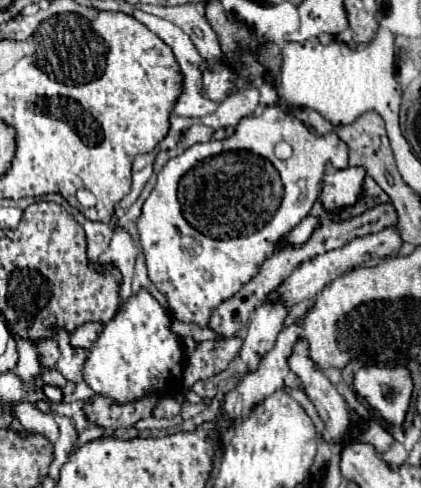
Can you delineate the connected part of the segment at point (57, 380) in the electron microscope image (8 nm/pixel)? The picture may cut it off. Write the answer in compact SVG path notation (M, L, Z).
M48 367L42 369L42 377L44 377L44 381L46 381L48 385L56 385L56 387L66 385L66 379L62 377L62 373L59 371L52 371L52 369L48 369Z

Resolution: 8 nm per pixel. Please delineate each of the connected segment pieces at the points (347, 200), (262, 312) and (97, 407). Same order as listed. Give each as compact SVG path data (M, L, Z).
M348 167L336 173L328 173L322 183L320 201L326 211L338 211L342 207L354 205L354 201L362 195L364 169Z
M260 305L248 323L248 331L240 349L240 359L248 371L256 371L260 359L274 347L276 335L282 331L288 309L282 305Z
M150 395L142 401L134 401L130 405L114 405L114 401L106 401L106 397L90 397L84 401L84 415L88 423L94 423L104 429L126 429L132 427L136 421L146 419L152 415L158 397Z

